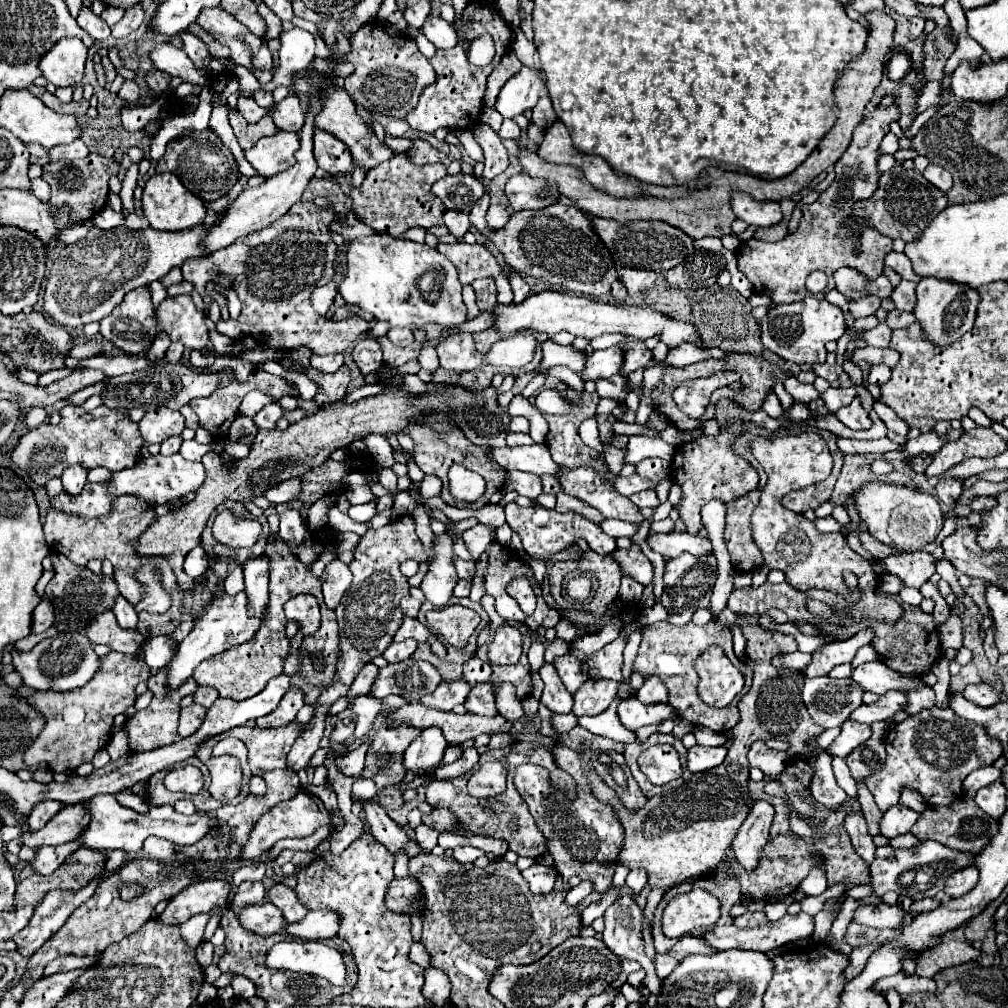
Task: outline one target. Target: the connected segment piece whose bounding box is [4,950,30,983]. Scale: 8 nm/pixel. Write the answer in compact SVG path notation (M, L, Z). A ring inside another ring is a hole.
M16 950L5 952L4 954L12 958L12 960L16 964L17 975L13 981L17 983L18 981L20 981L22 975L24 974L24 971L26 971L26 967L30 958L22 957L22 955L20 955Z

